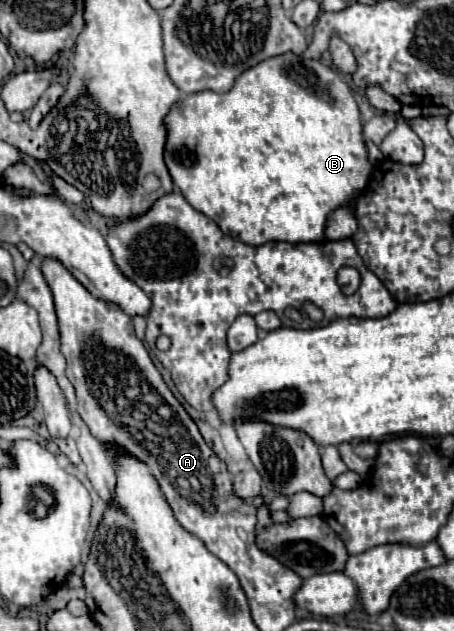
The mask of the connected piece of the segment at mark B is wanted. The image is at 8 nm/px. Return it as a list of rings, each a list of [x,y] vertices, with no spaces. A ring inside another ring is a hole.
[[[292,53],[270,57],[262,63],[258,63],[256,67],[250,67],[236,79],[236,85],[226,93],[200,91],[200,93],[192,93],[192,95],[184,97],[168,113],[166,125],[168,125],[168,141],[166,141],[164,159],[166,159],[166,165],[172,175],[174,185],[182,191],[182,195],[194,209],[208,215],[210,219],[218,217],[218,227],[226,235],[230,235],[242,243],[248,243],[248,245],[264,245],[270,241],[288,241],[288,243],[324,241],[328,215],[334,213],[336,209],[348,205],[350,201],[356,201],[360,197],[360,193],[366,189],[370,173],[372,173],[372,163],[368,161],[368,149],[366,149],[366,143],[362,137],[362,115],[360,115],[360,109],[352,97],[350,87],[342,81],[342,77],[332,67],[326,67],[322,61],[296,57],[296,63],[294,63]]]

